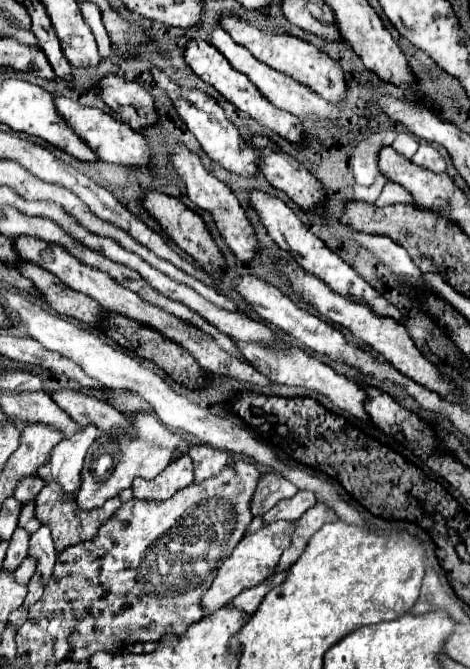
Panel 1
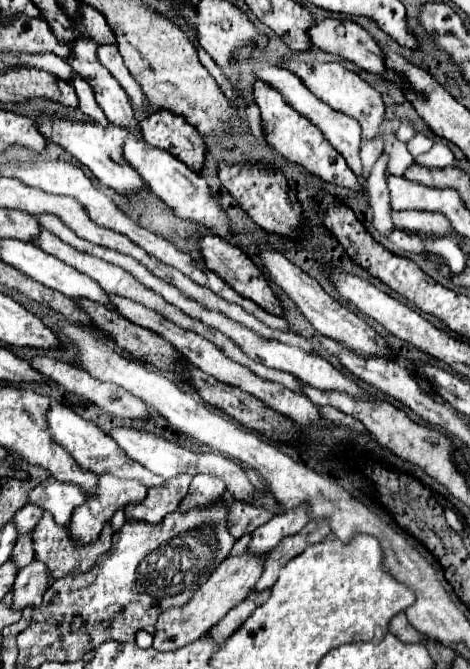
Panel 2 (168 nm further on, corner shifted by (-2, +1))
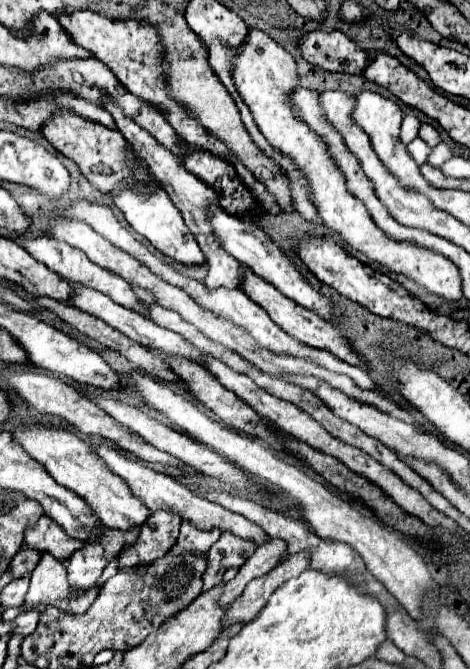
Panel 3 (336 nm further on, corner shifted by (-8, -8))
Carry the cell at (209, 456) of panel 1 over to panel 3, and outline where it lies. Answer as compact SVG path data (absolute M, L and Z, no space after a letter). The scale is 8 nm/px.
M182 521L182 527L180 527L180 537L176 541L176 545L172 547L174 555L180 555L184 553L206 553L220 537L220 531L218 529L212 529L212 531L202 531L202 529L196 529L192 525L188 525L186 521Z

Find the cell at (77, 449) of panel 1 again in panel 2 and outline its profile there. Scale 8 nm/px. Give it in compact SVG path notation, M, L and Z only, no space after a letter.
M54 476L44 478L32 492L30 492L30 502L38 504L40 508L52 512L54 520L62 526L70 522L72 510L86 500L84 490L78 484L72 482L62 482L56 480Z

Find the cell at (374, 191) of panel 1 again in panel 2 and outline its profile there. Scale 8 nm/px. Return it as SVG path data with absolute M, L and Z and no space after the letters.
M398 120L384 121L381 124L382 134L384 134L384 152L390 156L386 174L403 176L406 168L414 163L414 158L408 152L406 144L392 136L392 130L396 126L400 126Z

